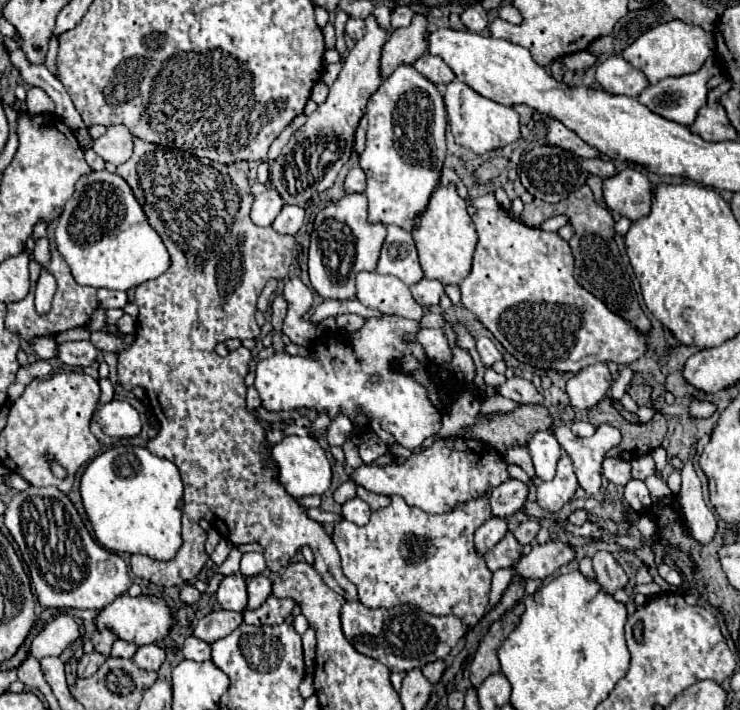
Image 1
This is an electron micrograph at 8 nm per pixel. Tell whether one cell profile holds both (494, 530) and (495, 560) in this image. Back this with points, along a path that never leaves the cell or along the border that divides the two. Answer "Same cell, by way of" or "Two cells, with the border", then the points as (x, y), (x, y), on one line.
Two cells, with the border (484, 555), (490, 548), (493, 548), (511, 529)

